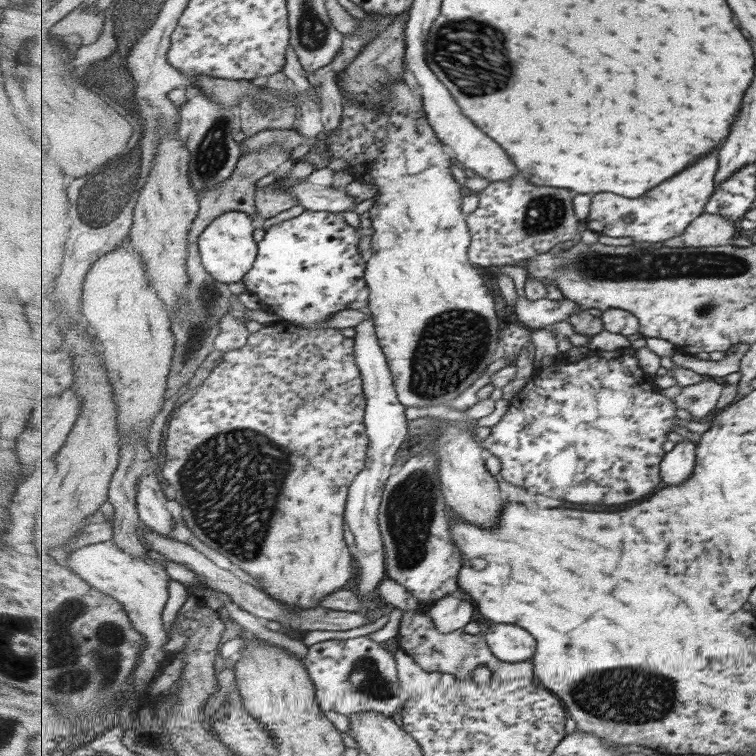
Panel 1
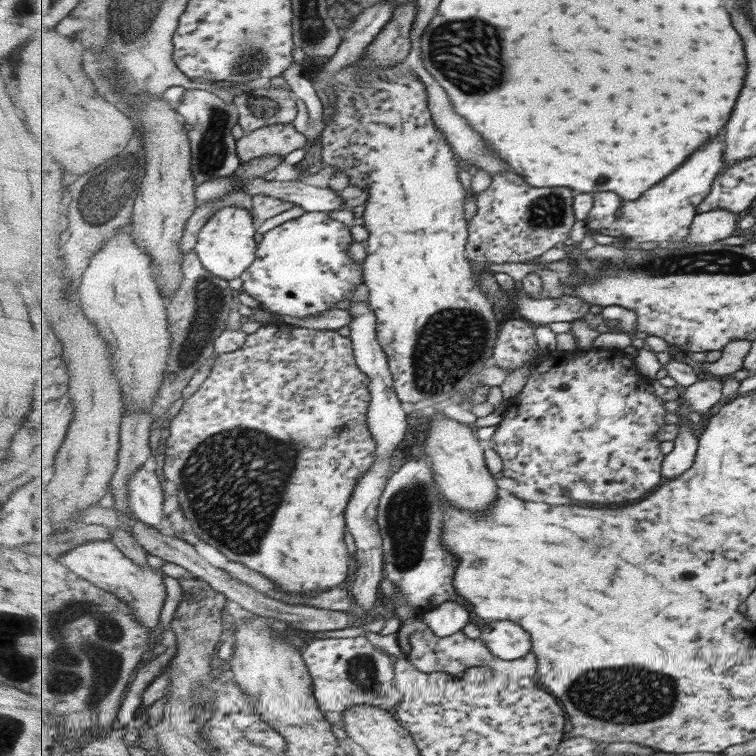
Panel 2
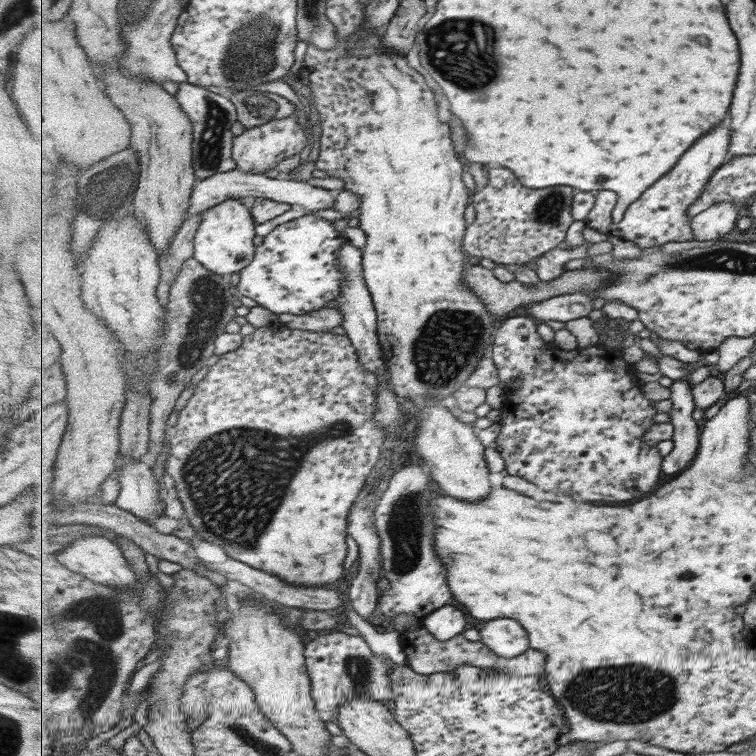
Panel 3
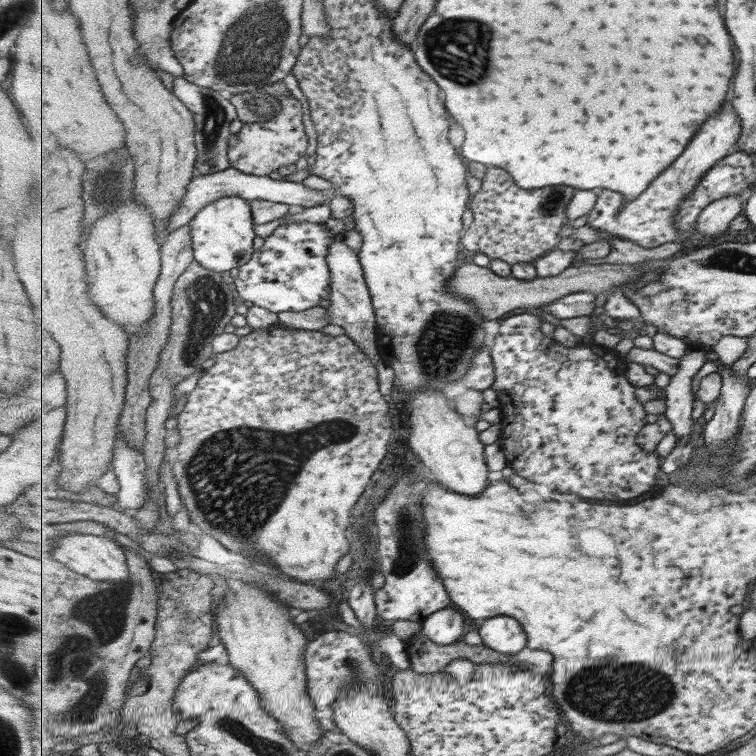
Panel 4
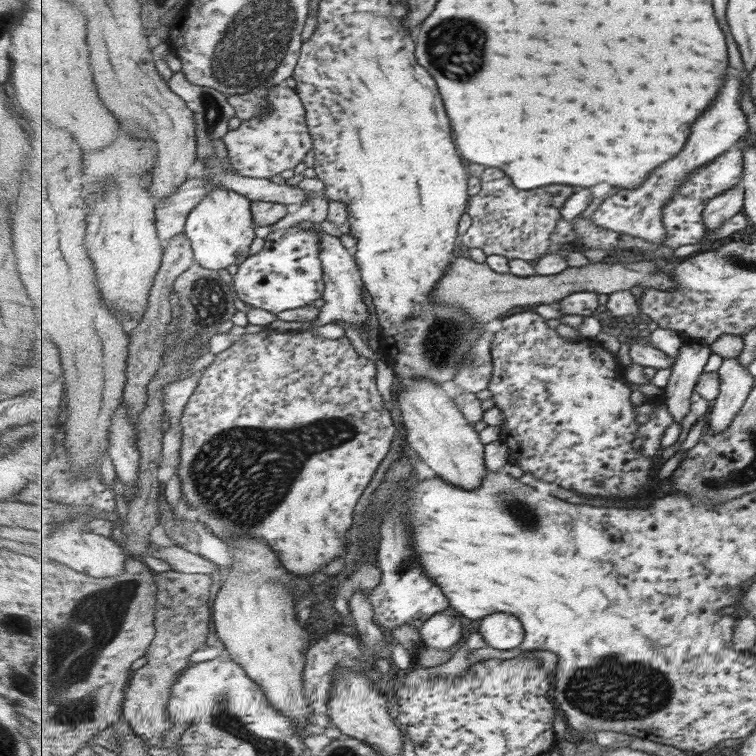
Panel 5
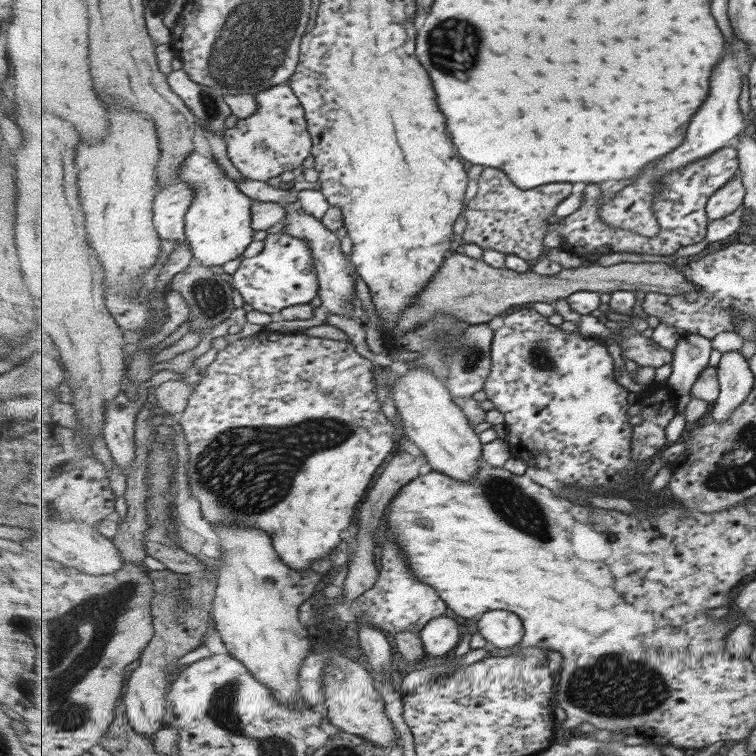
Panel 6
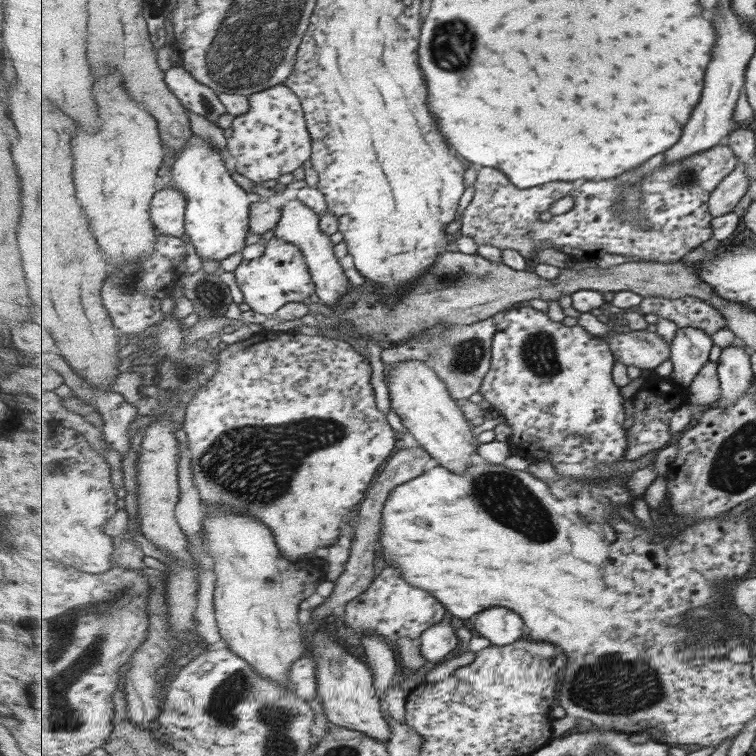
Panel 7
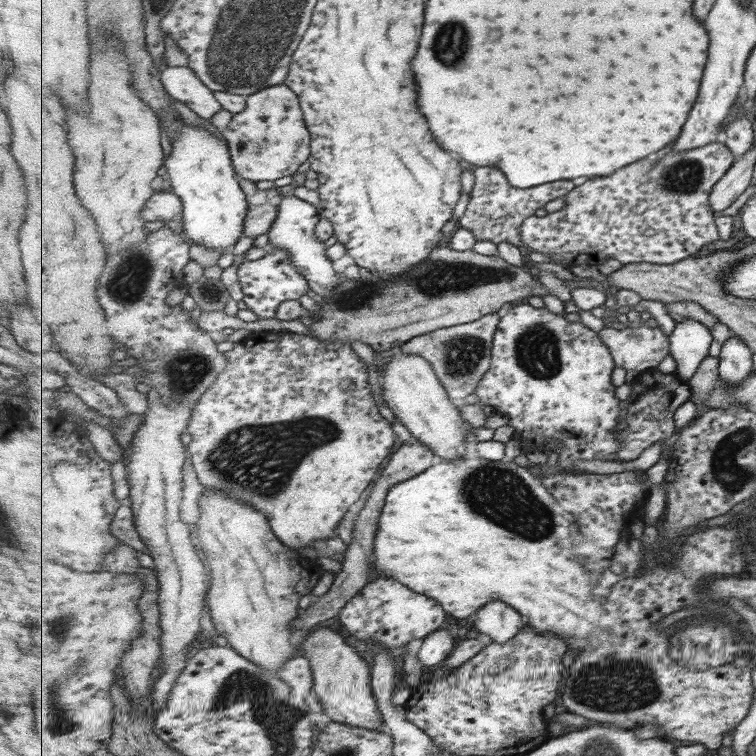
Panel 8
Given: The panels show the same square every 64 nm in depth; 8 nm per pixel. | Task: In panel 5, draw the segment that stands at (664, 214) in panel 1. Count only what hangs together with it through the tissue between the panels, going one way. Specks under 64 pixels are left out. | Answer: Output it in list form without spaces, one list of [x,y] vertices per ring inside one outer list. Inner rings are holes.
[[[729,72],[727,84],[723,86],[723,94],[719,94],[719,102],[715,102],[715,106],[711,106],[711,110],[707,110],[707,114],[703,114],[699,122],[695,122],[695,130],[691,132],[683,154],[667,162],[667,166],[659,166],[659,170],[651,174],[651,178],[647,178],[647,182],[639,190],[621,190],[607,197],[591,215],[595,224],[619,234],[641,238],[649,244],[667,242],[667,226],[663,218],[666,204],[674,200],[674,194],[678,193],[678,188],[691,173],[698,172],[702,166],[709,165],[717,157],[723,156],[733,144],[739,147],[743,136],[750,130],[749,118],[740,102],[741,84],[737,72]]]

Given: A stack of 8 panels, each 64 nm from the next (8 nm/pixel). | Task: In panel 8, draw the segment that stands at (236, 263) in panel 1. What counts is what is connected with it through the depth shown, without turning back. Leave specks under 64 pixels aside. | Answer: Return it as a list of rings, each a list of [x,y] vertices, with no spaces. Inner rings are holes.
[[[182,124],[180,135],[167,144],[164,175],[170,179],[172,191],[181,197],[186,239],[219,254],[231,253],[246,233],[246,214],[250,210],[247,195],[241,188],[230,146],[225,138],[217,138],[203,128]]]

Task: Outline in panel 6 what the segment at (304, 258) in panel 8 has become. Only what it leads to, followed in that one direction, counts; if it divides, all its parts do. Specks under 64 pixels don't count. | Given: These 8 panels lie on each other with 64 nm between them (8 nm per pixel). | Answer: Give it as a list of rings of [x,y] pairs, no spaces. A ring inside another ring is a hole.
[[[301,207],[287,212],[283,232],[287,232],[287,235],[293,235],[297,239],[307,241],[309,247],[311,247],[311,251],[313,251],[315,267],[318,268],[319,284],[322,287],[318,299],[320,307],[314,312],[314,316],[310,320],[269,322],[263,329],[279,333],[303,332],[307,330],[307,328],[311,328],[311,326],[326,324],[326,318],[329,314],[342,314],[348,318],[357,318],[360,310],[359,306],[355,306],[355,300],[357,300],[355,286],[357,286],[359,274],[349,266],[349,262],[351,262],[350,256],[343,254],[343,251],[341,251],[342,240],[339,240],[339,238],[335,236],[335,233],[329,231],[321,220],[313,218],[313,216],[307,214]]]

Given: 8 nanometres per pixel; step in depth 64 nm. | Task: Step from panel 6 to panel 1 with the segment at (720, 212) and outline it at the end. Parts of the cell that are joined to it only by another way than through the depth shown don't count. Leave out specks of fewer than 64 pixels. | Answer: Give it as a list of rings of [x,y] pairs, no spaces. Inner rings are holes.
[[[715,213],[700,214],[690,225],[690,229],[686,231],[677,239],[673,238],[671,241],[665,241],[664,247],[669,248],[709,248],[715,246],[729,246],[729,240],[735,236],[735,224],[731,219],[725,215]]]

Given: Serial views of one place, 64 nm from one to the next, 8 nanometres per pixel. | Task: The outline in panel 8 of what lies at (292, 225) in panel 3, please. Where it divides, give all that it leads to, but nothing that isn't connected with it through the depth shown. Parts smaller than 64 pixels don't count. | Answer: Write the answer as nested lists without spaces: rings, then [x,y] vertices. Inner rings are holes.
[[[273,247],[267,257],[259,261],[244,261],[238,267],[238,278],[244,294],[243,301],[248,309],[253,310],[260,318],[276,318],[279,306],[287,300],[299,300],[301,296],[312,292],[306,275],[295,267],[291,255],[285,249]]]

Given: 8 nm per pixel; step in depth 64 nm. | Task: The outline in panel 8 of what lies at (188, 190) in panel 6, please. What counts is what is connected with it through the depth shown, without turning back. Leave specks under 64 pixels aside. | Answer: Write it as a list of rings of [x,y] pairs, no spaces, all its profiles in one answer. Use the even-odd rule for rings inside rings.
[[[161,190],[146,202],[145,209],[142,210],[142,218],[145,218],[147,222],[163,220],[165,228],[171,228],[175,234],[185,235],[183,211],[180,196],[172,190]]]

